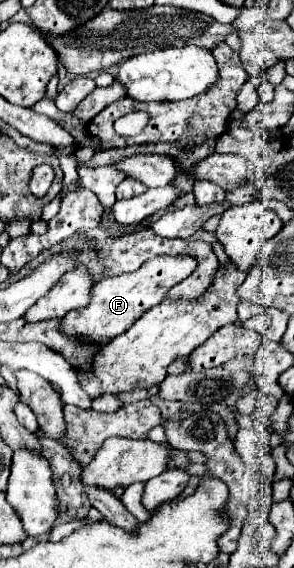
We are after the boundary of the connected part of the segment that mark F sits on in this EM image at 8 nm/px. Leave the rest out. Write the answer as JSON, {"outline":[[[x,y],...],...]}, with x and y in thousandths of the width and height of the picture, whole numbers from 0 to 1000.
{"outline":[[[534,451],[500,458],[459,479],[350,489],[344,496],[330,496],[330,504],[310,507],[310,528],[289,542],[221,553],[221,560],[207,563],[207,588],[289,606],[378,602],[391,592],[439,581],[439,574],[452,574],[452,567],[466,567],[507,542],[554,532],[561,518],[602,496],[629,493],[663,475],[663,468],[670,465],[643,451]]]}

